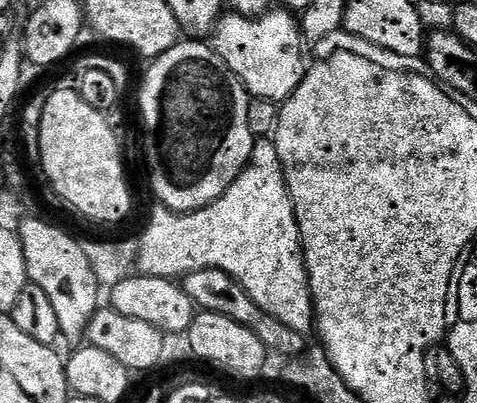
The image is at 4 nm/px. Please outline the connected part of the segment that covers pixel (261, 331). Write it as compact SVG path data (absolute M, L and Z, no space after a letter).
M214 268L203 269L202 271L187 273L182 279L182 287L187 297L193 304L203 312L224 314L232 317L236 322L242 323L248 329L254 331L263 342L269 352L280 354L284 359L295 359L307 352L307 336L293 328L286 327L281 320L274 319L272 315L262 311L260 307L246 294L245 289L238 284L232 276Z

